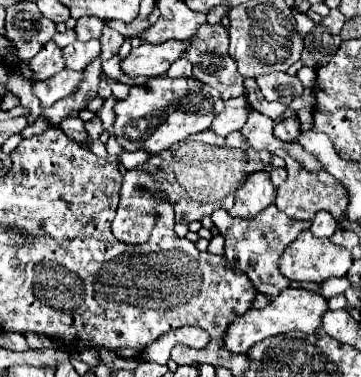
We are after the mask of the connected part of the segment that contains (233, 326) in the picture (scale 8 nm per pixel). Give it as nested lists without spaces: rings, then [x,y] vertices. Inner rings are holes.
[[[286,287],[286,291],[282,291],[278,297],[274,297],[268,307],[250,309],[244,315],[240,315],[238,319],[234,319],[234,323],[230,323],[230,327],[226,331],[224,341],[230,351],[246,353],[258,341],[272,337],[272,335],[280,335],[280,333],[288,333],[288,331],[314,333],[322,325],[322,315],[326,311],[328,311],[328,301],[322,295],[318,295],[314,291],[306,291],[306,289]]]

